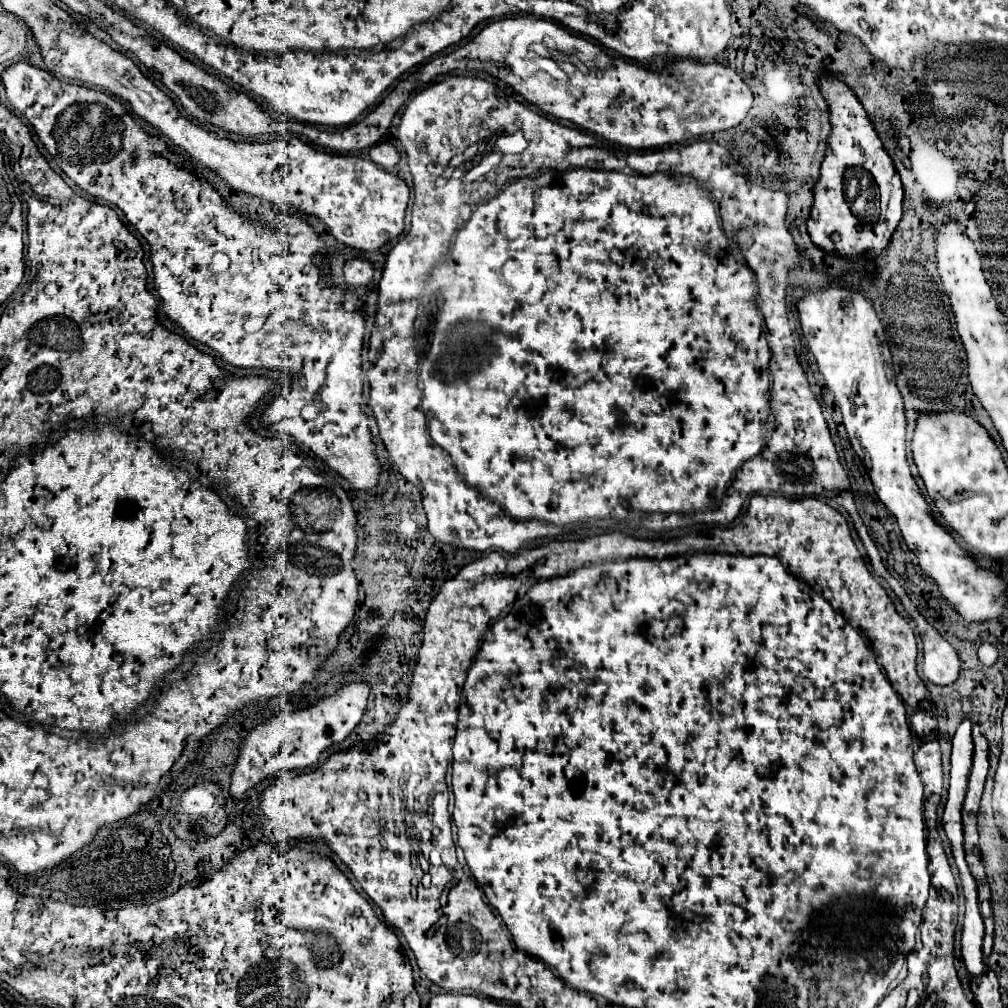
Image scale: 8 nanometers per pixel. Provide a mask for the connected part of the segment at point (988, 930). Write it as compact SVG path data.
M985 916L985 938L983 938L983 954L989 956L993 948L993 916Z

